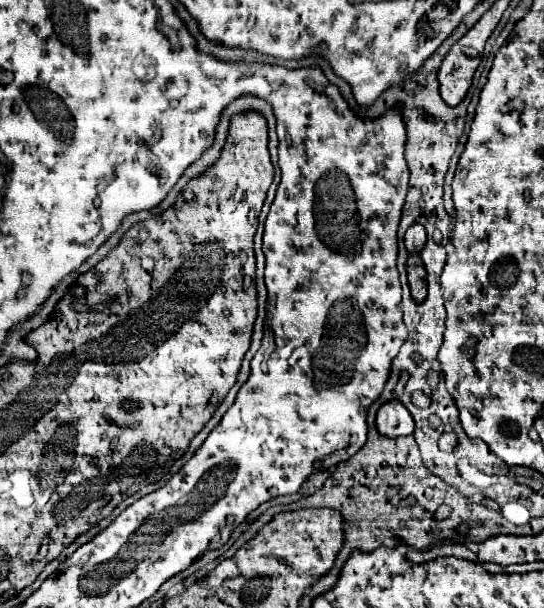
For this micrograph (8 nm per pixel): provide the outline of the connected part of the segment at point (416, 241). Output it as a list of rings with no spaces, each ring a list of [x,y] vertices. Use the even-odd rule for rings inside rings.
[[[414,223],[412,227],[408,227],[408,231],[404,235],[404,241],[406,241],[406,249],[410,253],[422,251],[422,247],[426,243],[426,231],[424,231],[424,227],[418,225],[418,223]]]

